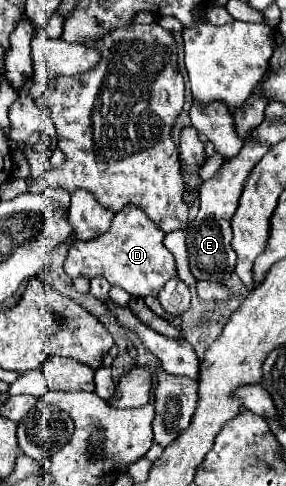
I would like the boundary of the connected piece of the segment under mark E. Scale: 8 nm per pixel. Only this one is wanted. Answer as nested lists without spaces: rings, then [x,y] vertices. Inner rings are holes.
[[[246,142],[238,156],[224,162],[222,168],[200,186],[200,212],[194,218],[192,226],[186,230],[186,246],[188,246],[188,266],[196,280],[208,280],[208,282],[224,282],[232,272],[236,264],[236,252],[230,246],[232,240],[232,228],[230,220],[238,208],[238,198],[244,188],[244,180],[252,172],[254,164],[260,162],[260,158],[270,150],[268,144],[254,144]]]

